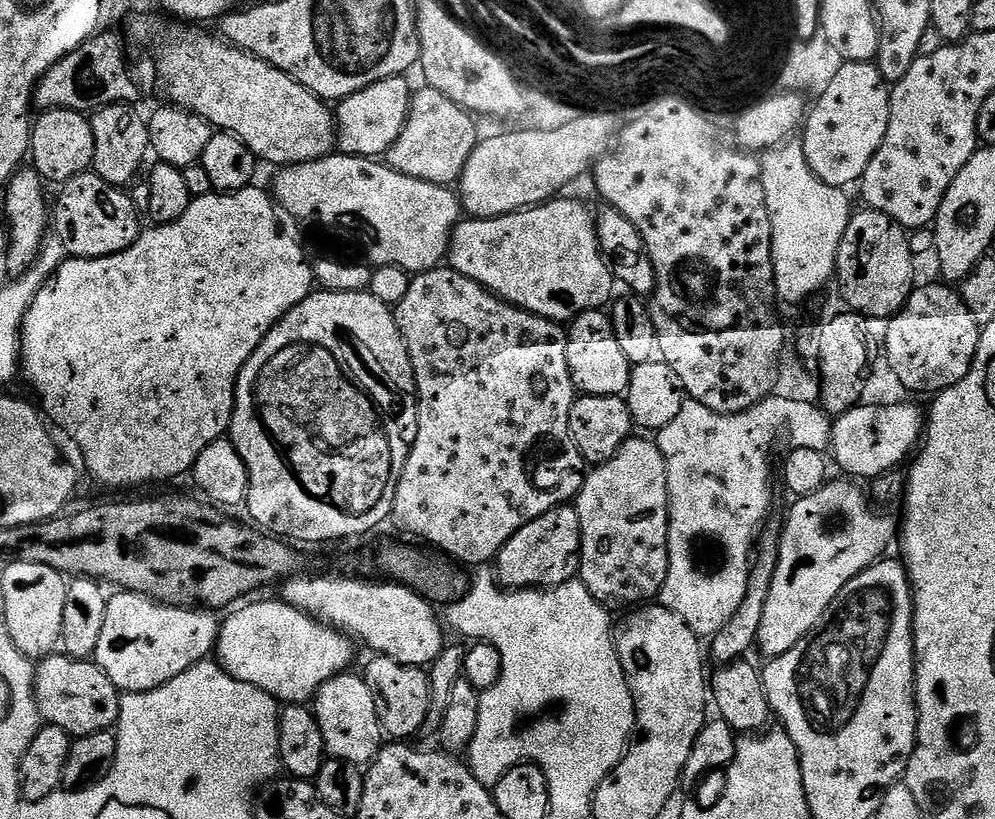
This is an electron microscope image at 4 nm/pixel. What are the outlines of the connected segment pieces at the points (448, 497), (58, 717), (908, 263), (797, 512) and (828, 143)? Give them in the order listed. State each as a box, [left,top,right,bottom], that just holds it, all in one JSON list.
[[394,266,586,565],[36,654,122,738],[835,210,917,321],[758,478,898,658],[802,62,890,189]]

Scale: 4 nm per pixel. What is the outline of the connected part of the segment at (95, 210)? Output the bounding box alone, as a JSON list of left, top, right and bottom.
[60,170,142,260]

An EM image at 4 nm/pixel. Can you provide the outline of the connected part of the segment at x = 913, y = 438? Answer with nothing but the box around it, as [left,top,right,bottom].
[830,402,926,480]

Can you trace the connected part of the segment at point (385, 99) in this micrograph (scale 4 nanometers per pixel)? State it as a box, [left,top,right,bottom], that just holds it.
[334,76,414,157]

